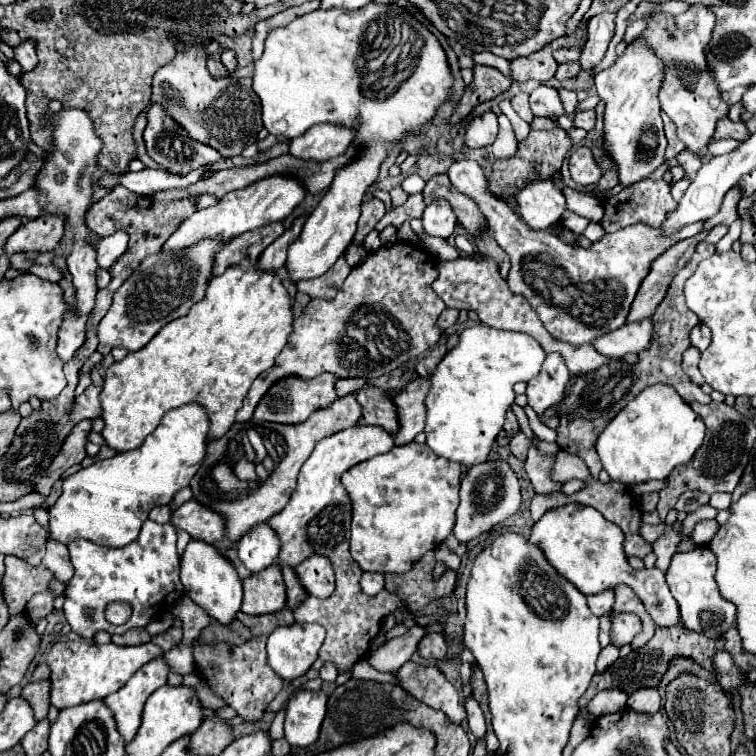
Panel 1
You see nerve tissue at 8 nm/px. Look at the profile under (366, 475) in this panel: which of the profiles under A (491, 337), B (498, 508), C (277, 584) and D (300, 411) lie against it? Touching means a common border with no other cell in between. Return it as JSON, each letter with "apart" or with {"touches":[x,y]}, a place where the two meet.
{"A":{"touches":[443,457]},"B":{"touches":[458,500]},"C":"apart","D":"apart"}

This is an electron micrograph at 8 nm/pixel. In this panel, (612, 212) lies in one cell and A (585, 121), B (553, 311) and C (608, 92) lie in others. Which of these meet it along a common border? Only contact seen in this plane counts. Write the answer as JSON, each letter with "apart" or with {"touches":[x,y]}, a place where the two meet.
{"A":"apart","B":{"touches":[632,225]},"C":{"touches":[637,182]}}

